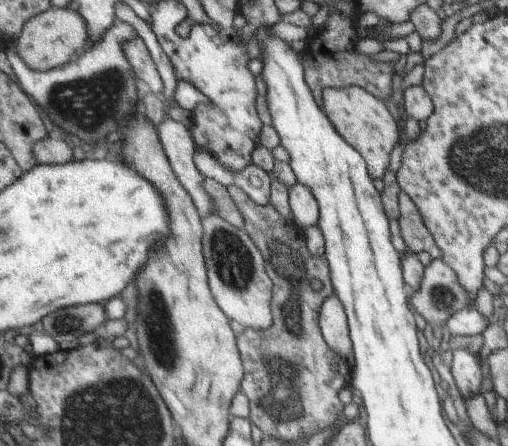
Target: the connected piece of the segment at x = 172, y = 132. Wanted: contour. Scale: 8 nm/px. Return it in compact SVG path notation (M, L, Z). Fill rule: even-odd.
M165 117L156 130L159 133L160 144L171 163L172 172L176 174L181 185L188 190L201 219L204 215L213 214L212 199L209 199L209 196L203 191L201 185L203 178L198 174L193 163L194 143L188 129L181 123Z

